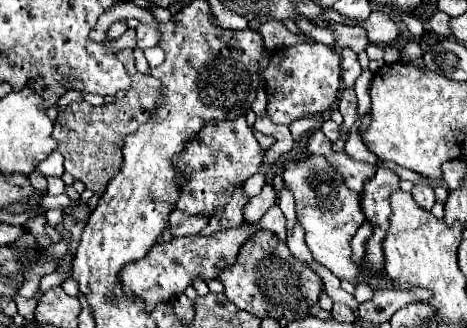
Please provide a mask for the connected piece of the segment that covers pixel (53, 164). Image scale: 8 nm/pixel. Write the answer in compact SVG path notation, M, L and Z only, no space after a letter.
M58 152L50 154L46 160L42 160L38 164L38 170L44 176L62 176L62 172L64 172L64 168L62 168L62 156Z

